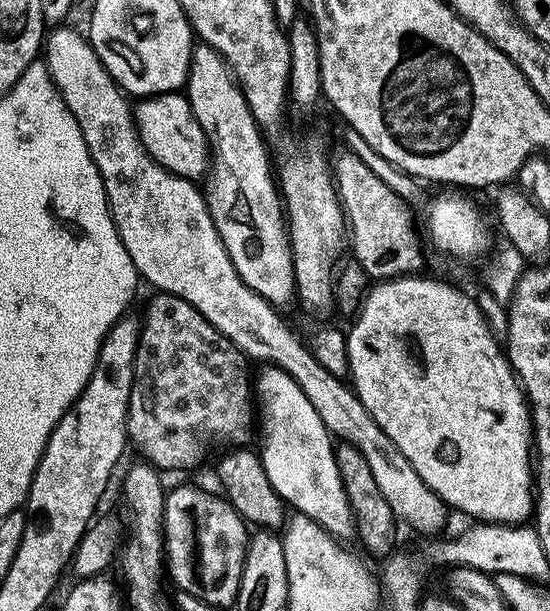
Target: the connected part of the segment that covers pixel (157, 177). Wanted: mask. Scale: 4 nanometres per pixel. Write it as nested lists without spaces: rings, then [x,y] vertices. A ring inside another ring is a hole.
[[[66,26],[54,27],[46,35],[43,45],[43,60],[47,63],[47,70],[51,79],[54,80],[66,106],[73,112],[74,118],[81,128],[81,134],[85,139],[86,147],[93,162],[97,165],[98,174],[101,176],[102,187],[105,188],[107,203],[109,204],[110,215],[113,216],[114,226],[117,228],[118,236],[129,252],[133,260],[135,271],[139,274],[144,283],[156,286],[156,291],[172,294],[188,301],[189,304],[204,316],[217,330],[233,342],[245,354],[248,359],[260,358],[260,363],[280,366],[309,396],[309,404],[317,408],[317,416],[325,424],[325,428],[336,439],[355,446],[365,460],[369,463],[369,469],[373,472],[373,480],[377,480],[377,488],[381,488],[381,496],[389,500],[389,508],[395,513],[396,519],[408,522],[415,530],[423,534],[438,535],[439,529],[447,522],[449,507],[438,496],[430,490],[417,476],[417,468],[405,460],[405,452],[385,436],[385,432],[369,416],[365,404],[355,395],[354,389],[344,379],[333,376],[329,368],[321,368],[317,360],[312,356],[308,343],[303,342],[283,323],[283,318],[278,309],[270,302],[264,300],[260,294],[253,292],[237,276],[237,268],[233,268],[233,262],[229,260],[224,245],[221,244],[220,234],[213,224],[212,216],[209,215],[206,195],[202,189],[192,180],[179,177],[169,172],[164,166],[157,164],[140,142],[139,132],[135,126],[134,111],[124,91],[116,84],[108,70],[100,62],[90,41],[71,28]]]

